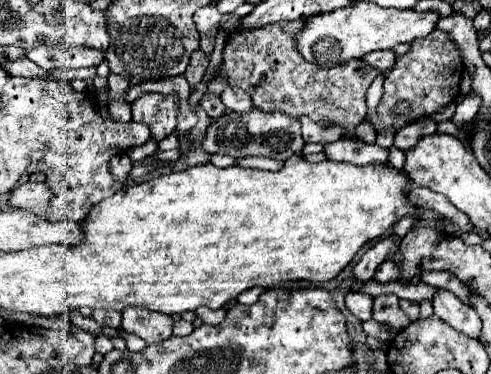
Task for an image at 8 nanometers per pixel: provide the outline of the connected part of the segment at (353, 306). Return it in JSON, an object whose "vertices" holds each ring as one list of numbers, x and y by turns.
{"vertices":[[351,292,345,298,345,304,349,308,349,312,359,318,361,322,371,320,371,312,373,312,373,296,367,296,363,292]]}

